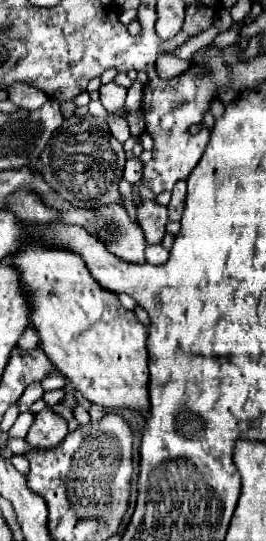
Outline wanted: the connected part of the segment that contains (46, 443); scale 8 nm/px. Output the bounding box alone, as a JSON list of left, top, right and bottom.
[25,406,67,450]

